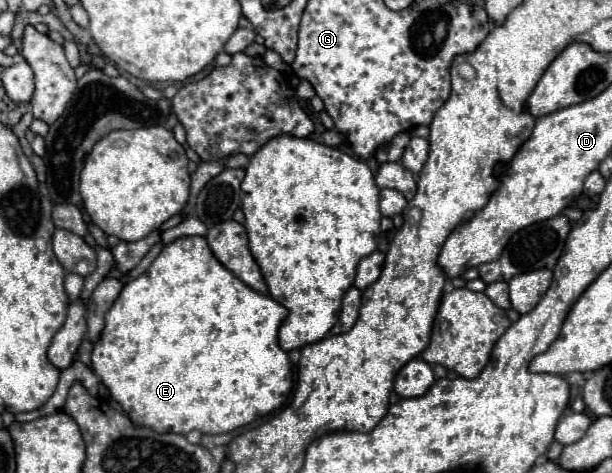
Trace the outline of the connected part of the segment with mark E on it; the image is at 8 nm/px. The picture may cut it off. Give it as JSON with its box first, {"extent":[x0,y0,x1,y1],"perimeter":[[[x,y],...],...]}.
{"extent":[92,236,292,434],"perimeter":[[[184,236],[164,246],[142,276],[124,284],[116,302],[106,312],[106,326],[92,350],[92,366],[96,374],[102,378],[102,382],[106,384],[106,388],[110,390],[112,398],[120,402],[120,406],[128,412],[130,420],[138,426],[150,426],[152,430],[158,430],[158,432],[176,432],[176,434],[188,434],[192,430],[200,430],[202,434],[232,432],[236,428],[242,428],[254,422],[258,416],[278,410],[286,402],[292,390],[292,364],[288,354],[278,346],[278,328],[286,316],[288,316],[288,310],[282,304],[278,304],[272,296],[252,290],[240,278],[236,278],[228,268],[224,268],[220,260],[212,254],[204,236]]]}

